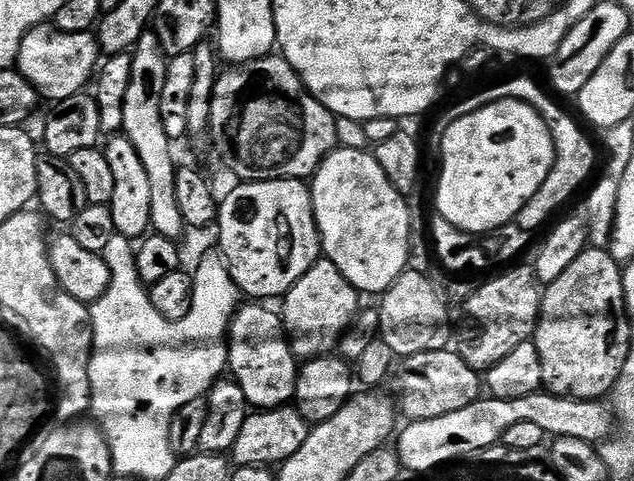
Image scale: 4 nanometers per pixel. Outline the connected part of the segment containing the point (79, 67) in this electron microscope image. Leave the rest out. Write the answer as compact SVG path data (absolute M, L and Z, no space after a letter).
M54 24L34 26L21 40L17 69L27 81L34 84L36 90L51 104L69 100L69 96L82 94L88 89L89 83L96 77L97 67L101 62L101 47L98 37L91 32L67 32L58 30Z

